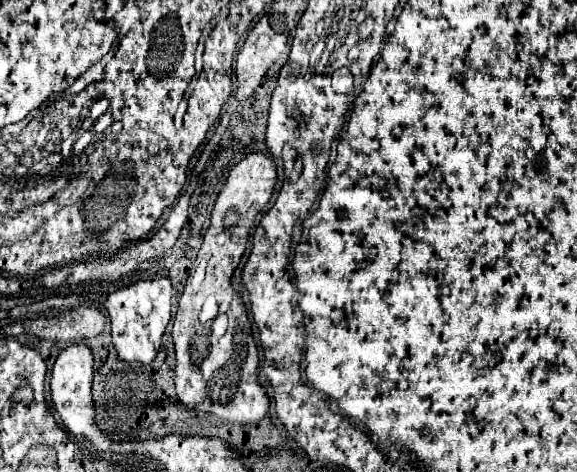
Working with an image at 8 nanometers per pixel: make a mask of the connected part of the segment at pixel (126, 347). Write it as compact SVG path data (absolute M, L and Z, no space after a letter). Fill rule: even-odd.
M168 277L142 279L120 291L112 291L106 295L104 307L112 321L112 343L118 351L120 361L126 363L138 361L142 365L150 365L156 359L162 333L170 321L170 301L172 301L172 285Z

